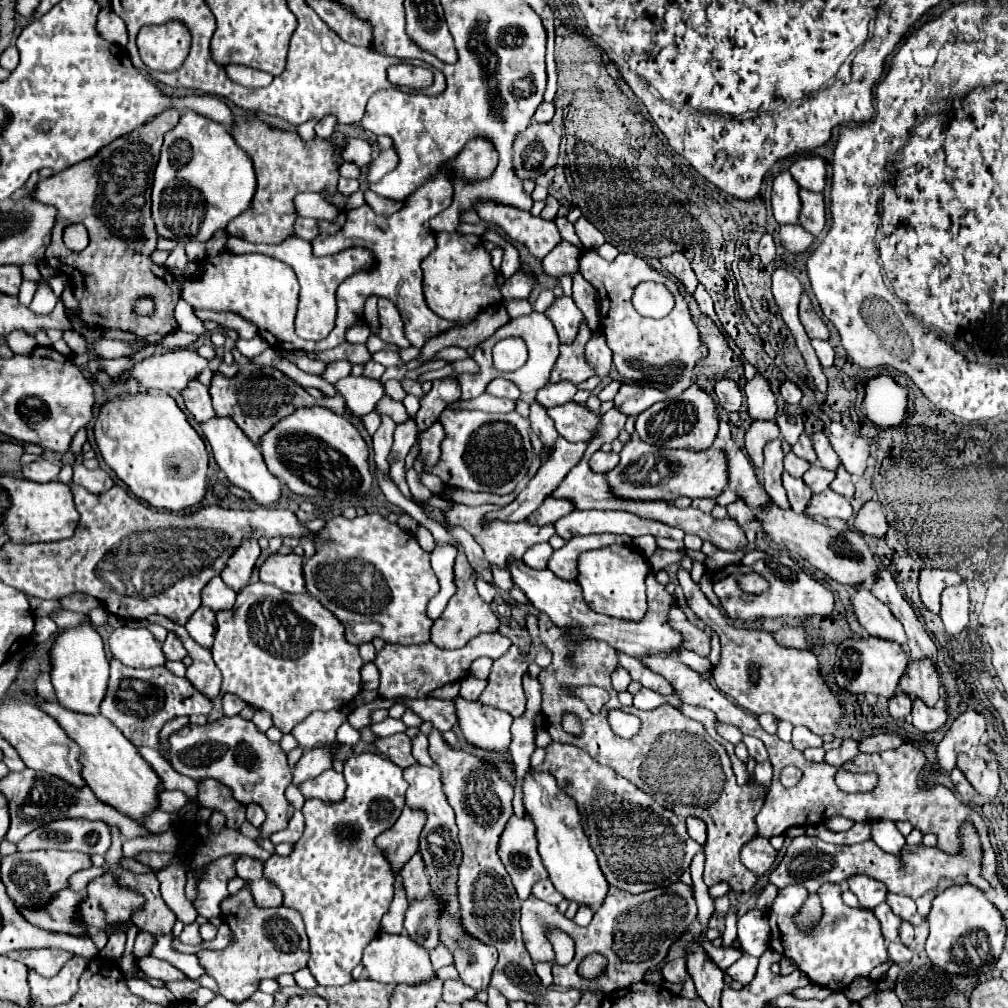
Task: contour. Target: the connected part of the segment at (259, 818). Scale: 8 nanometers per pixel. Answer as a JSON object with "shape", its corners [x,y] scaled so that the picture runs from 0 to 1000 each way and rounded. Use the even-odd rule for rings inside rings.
{"shape":[[[246,798],[244,800],[244,813],[256,821],[264,813],[264,808],[256,798]]]}

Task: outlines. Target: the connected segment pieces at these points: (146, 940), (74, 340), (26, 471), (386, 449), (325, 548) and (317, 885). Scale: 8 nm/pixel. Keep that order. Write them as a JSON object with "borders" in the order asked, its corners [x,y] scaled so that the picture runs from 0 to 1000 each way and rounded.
{"borders":[[[[139,925],[137,931],[135,931],[135,937],[133,937],[133,942],[137,942],[137,950],[143,950],[143,948],[149,948],[149,942],[153,938],[155,931],[147,925]]],[[[67,327],[67,329],[63,329],[63,339],[69,343],[69,347],[73,349],[73,351],[87,351],[87,347],[85,347],[85,337],[81,335],[81,331],[77,331],[77,329],[73,329],[73,327]]],[[[38,456],[38,458],[22,462],[24,474],[34,476],[34,478],[52,478],[58,474],[58,468],[60,468],[60,464],[48,456]]],[[[379,411],[379,421],[373,427],[373,431],[369,433],[371,438],[371,460],[373,464],[377,464],[377,468],[381,468],[383,472],[387,470],[387,458],[385,458],[385,450],[389,446],[389,433],[391,433],[393,421],[387,413]]],[[[365,508],[363,512],[351,516],[343,516],[341,512],[325,514],[323,524],[317,526],[317,534],[325,538],[315,540],[313,550],[302,560],[304,583],[310,593],[315,593],[337,613],[337,617],[341,617],[345,637],[355,641],[369,635],[371,631],[377,631],[383,637],[403,641],[427,635],[427,623],[431,615],[425,611],[423,601],[435,587],[435,575],[427,563],[427,550],[415,542],[411,530],[397,526],[393,520],[385,518],[373,508]]],[[[361,746],[347,750],[341,756],[341,770],[345,778],[343,792],[337,798],[321,798],[315,792],[304,794],[300,802],[304,821],[300,831],[292,837],[292,843],[282,851],[272,847],[262,855],[262,869],[266,869],[266,875],[280,885],[280,897],[296,903],[302,911],[304,927],[308,931],[306,960],[317,978],[341,978],[349,974],[349,962],[357,956],[365,933],[371,933],[377,925],[377,913],[389,897],[393,869],[381,843],[373,839],[371,833],[377,825],[383,825],[393,817],[403,798],[401,788],[405,784],[399,762],[389,758],[385,752],[379,752],[379,748]]]]}

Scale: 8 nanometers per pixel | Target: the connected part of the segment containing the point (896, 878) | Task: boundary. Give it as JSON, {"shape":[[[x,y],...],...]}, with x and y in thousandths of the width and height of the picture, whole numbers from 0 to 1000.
{"shape":[[[956,817],[956,821],[952,821],[952,845],[950,847],[940,847],[933,841],[921,841],[917,837],[911,837],[911,839],[897,839],[893,843],[893,849],[887,849],[875,843],[865,833],[847,837],[847,839],[829,839],[829,837],[815,835],[810,829],[792,829],[782,839],[780,849],[776,851],[774,859],[764,867],[764,875],[770,877],[772,881],[794,877],[804,887],[806,885],[810,887],[810,881],[813,881],[815,877],[819,875],[837,877],[843,869],[849,869],[849,867],[859,867],[863,871],[869,871],[877,875],[885,887],[901,889],[905,893],[911,893],[919,885],[929,883],[933,873],[937,871],[944,875],[948,871],[958,871],[960,877],[972,881],[974,885],[982,883],[982,877],[974,871],[974,837],[964,817]]]}

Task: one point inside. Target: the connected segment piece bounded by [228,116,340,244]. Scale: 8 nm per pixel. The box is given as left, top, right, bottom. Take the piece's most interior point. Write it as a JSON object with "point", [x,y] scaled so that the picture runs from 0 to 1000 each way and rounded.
{"point":[283,164]}

